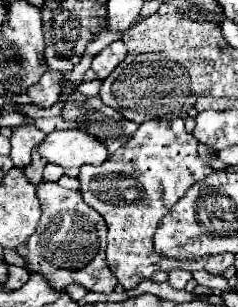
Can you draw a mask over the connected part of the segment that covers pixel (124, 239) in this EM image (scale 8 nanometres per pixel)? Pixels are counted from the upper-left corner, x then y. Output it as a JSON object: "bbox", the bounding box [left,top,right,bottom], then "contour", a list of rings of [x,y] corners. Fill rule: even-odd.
{"bbox":[77,119,215,291],"contour":[[[183,119],[147,121],[103,165],[81,167],[77,177],[81,183],[79,191],[85,203],[107,221],[107,263],[127,291],[135,289],[141,281],[151,279],[157,271],[171,271],[177,267],[175,259],[155,253],[153,235],[157,223],[171,211],[185,191],[215,171],[197,159],[197,145],[199,141],[185,131]]]}

